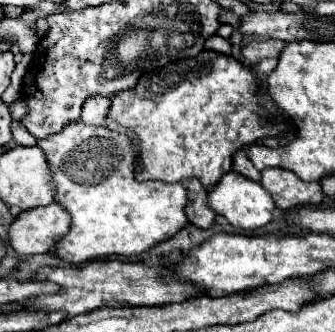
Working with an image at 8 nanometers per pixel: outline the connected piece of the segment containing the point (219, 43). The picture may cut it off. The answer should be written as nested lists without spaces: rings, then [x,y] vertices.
[[[213,35],[213,37],[209,37],[209,39],[205,41],[205,49],[213,49],[213,51],[217,51],[217,53],[231,55],[231,45],[229,45],[229,41],[223,39],[223,37],[217,37],[217,35]]]

